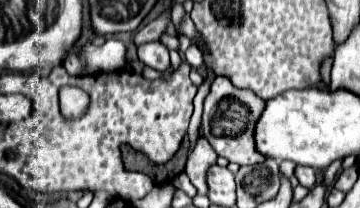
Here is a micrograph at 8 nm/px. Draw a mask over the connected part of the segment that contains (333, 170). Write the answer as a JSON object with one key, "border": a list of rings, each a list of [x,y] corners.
{"border":[[[338,159],[338,160],[334,161],[324,171],[323,181],[322,181],[322,184],[324,184],[324,186],[330,187],[334,183],[337,172],[339,172],[341,170],[342,161],[343,161],[343,159]]]}

